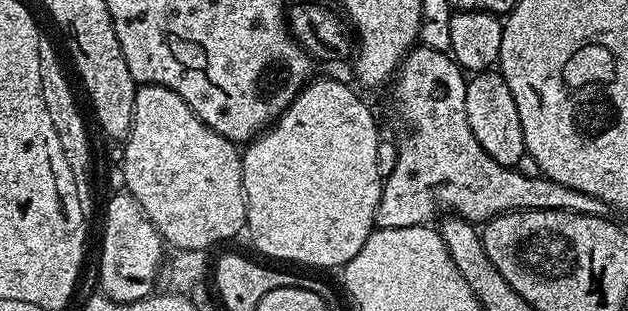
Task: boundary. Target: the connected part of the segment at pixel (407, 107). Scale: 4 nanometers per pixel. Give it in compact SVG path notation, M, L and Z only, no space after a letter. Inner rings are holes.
M417 44L400 62L400 68L394 74L395 85L396 105L400 108L401 119L408 124L408 134L405 135L404 142L399 142L400 154L394 163L394 171L390 171L390 175L383 178L375 228L428 225L435 213L449 213L473 223L487 223L501 213L519 213L521 209L553 209L591 217L609 216L610 206L602 199L594 199L594 195L586 195L584 191L574 191L574 187L562 187L562 183L554 183L543 175L531 177L520 173L519 168L502 166L483 150L467 125L468 82L460 66L447 52Z

